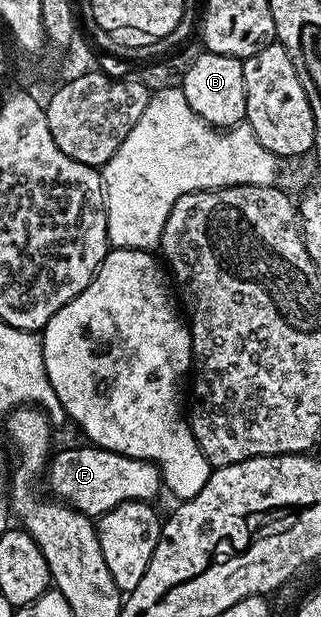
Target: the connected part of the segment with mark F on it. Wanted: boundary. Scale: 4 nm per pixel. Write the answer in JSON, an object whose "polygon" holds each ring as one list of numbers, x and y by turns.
{"polygon":[[85,446,86,448,62,448,53,453,44,473,44,484,51,488,61,503,75,508,85,516,97,518,108,510,129,500,153,501,158,488,163,487,157,464,149,460,137,460,121,456,107,448]]}

